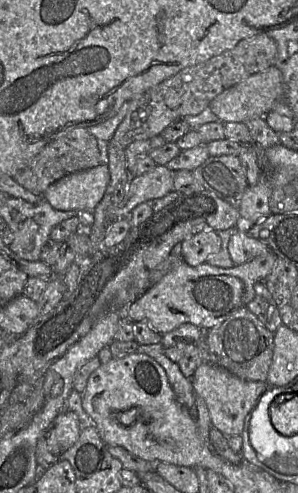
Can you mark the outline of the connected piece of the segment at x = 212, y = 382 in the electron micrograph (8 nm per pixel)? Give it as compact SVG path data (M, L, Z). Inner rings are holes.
M203 362L191 377L195 393L206 403L211 423L226 437L240 435L244 429L245 419L256 405L260 396L269 388L267 380L249 381L243 380L229 371Z

